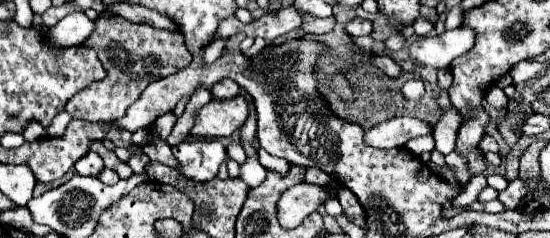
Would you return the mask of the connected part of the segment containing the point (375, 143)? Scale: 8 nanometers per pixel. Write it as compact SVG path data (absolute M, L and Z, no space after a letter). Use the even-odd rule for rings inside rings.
M395 117L365 131L365 145L375 149L403 147L409 139L433 133L423 121L413 117Z

